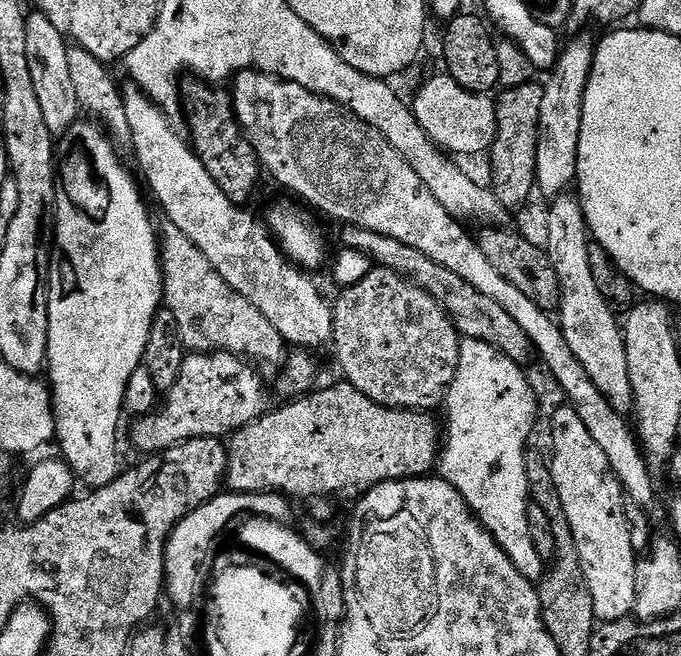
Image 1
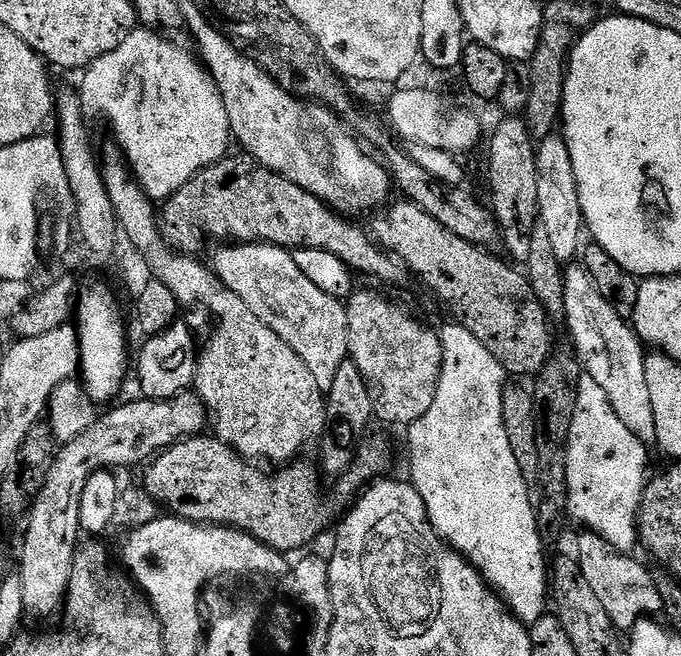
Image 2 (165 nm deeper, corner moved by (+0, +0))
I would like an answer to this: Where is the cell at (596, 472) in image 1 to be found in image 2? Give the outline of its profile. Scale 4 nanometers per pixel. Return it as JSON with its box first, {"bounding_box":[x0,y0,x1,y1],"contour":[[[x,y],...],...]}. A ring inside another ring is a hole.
{"bounding_box":[566,375,649,554],"contour":[[[581,375],[580,385],[578,386],[578,406],[574,406],[574,422],[570,422],[570,438],[568,439],[568,449],[566,450],[566,486],[568,487],[568,515],[574,521],[577,520],[581,525],[581,529],[587,530],[593,536],[600,537],[609,548],[621,553],[628,554],[633,550],[632,547],[637,547],[638,544],[638,517],[640,515],[640,500],[644,496],[646,487],[646,475],[644,471],[648,468],[648,452],[649,445],[643,444],[638,437],[632,433],[625,424],[622,418],[618,418],[618,414],[614,414],[614,408],[610,406],[610,400],[606,398],[602,388],[598,386],[598,382],[594,382],[594,378]]]}

